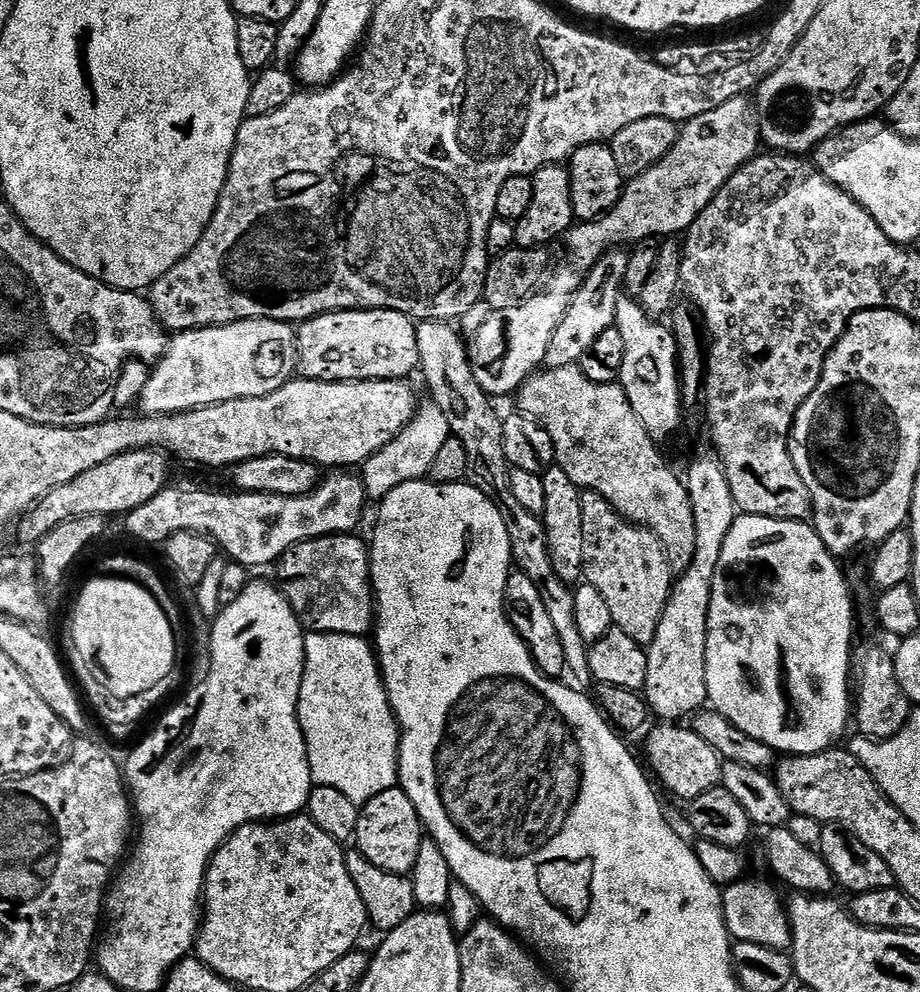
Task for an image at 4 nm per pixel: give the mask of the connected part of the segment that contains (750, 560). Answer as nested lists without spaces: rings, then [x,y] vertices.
[[[737,515],[726,542],[722,545],[722,554],[718,558],[718,570],[712,583],[712,597],[708,611],[708,637],[706,638],[706,686],[708,704],[720,712],[738,730],[758,738],[778,754],[789,756],[809,756],[827,752],[837,743],[836,740],[850,728],[850,676],[848,663],[852,660],[852,592],[848,589],[848,580],[840,569],[841,561],[829,552],[828,547],[811,523],[803,520],[775,520],[765,516]]]

